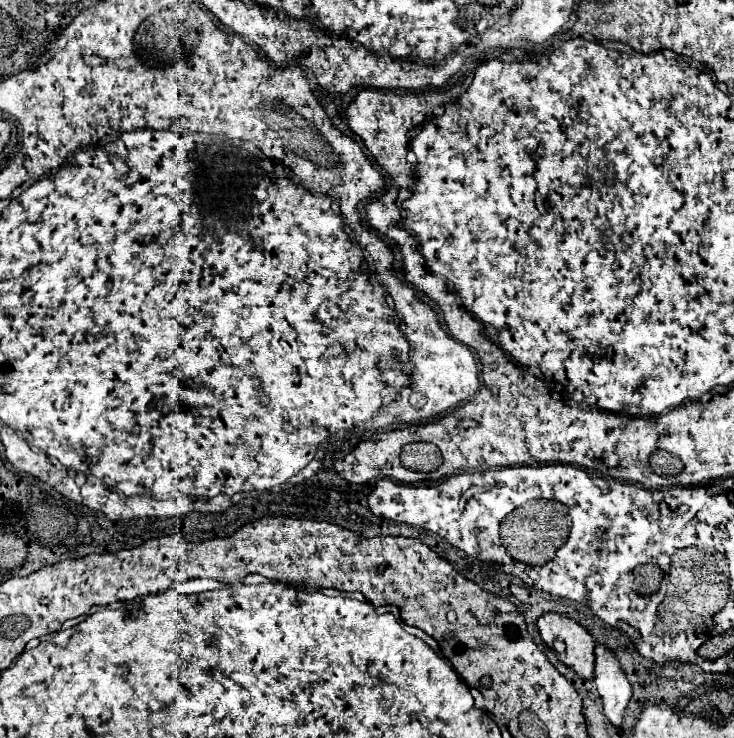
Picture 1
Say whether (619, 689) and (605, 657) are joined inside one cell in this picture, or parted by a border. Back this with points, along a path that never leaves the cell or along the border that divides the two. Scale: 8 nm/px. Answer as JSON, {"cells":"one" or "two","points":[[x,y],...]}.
{"cells":"one","points":[[609,673]]}

